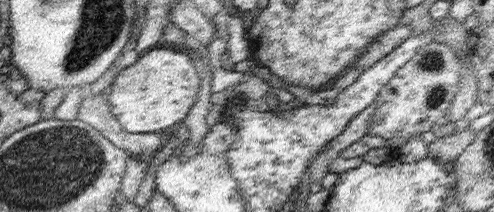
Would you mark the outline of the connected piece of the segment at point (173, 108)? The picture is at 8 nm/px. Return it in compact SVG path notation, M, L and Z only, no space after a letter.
M150 50L140 60L126 70L122 70L114 84L108 99L112 114L128 133L162 132L186 119L201 83L188 54L175 50Z

